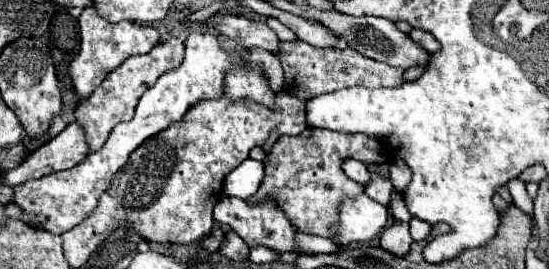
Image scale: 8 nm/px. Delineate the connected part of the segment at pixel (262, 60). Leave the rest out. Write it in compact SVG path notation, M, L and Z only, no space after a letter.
M250 49L250 51L252 51L250 61L264 69L264 73L266 73L266 77L270 81L270 89L274 93L284 91L284 73L282 73L282 65L280 65L278 57L264 51L264 49Z

